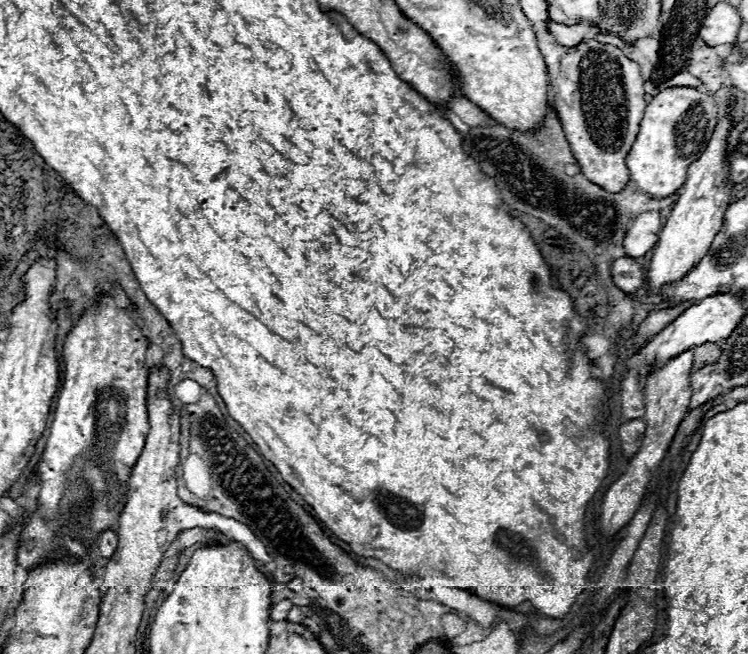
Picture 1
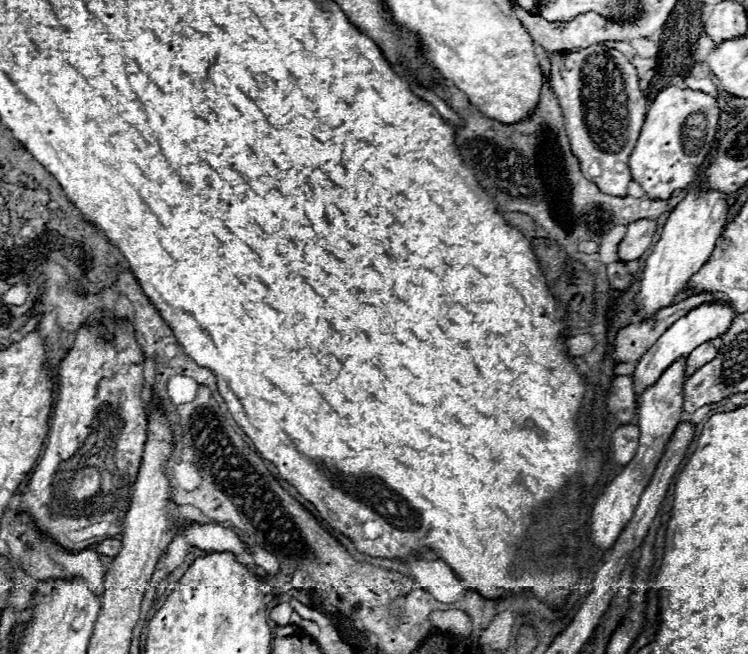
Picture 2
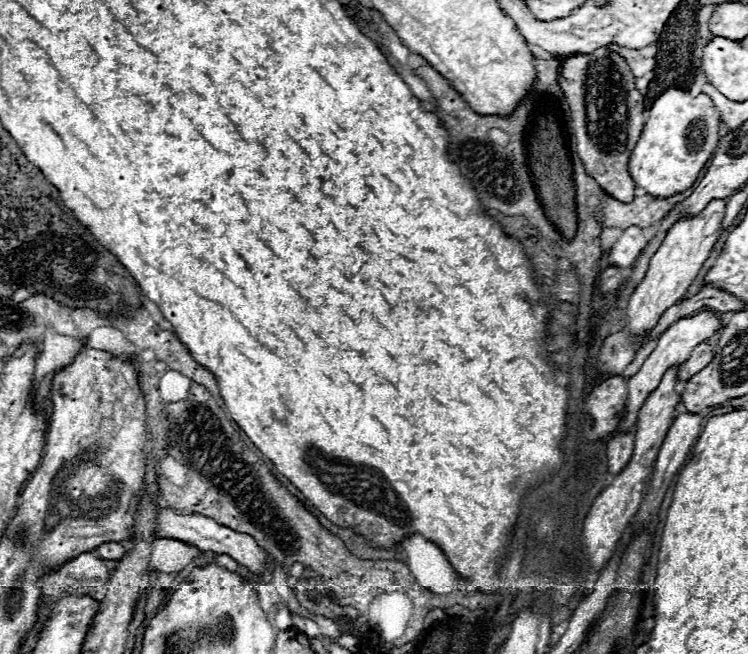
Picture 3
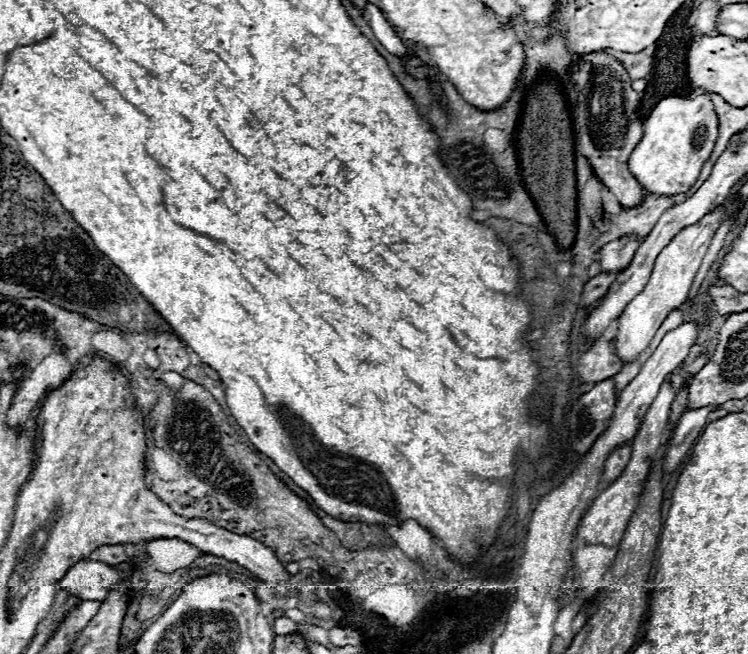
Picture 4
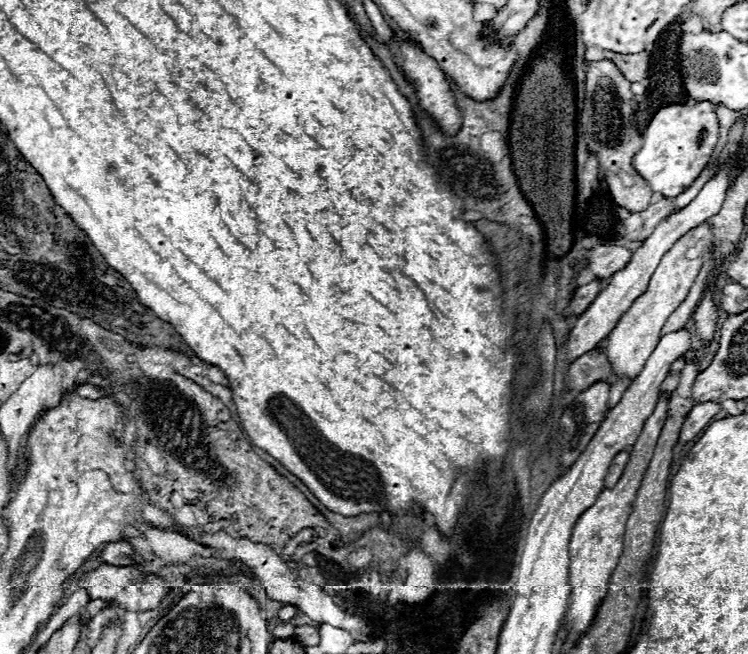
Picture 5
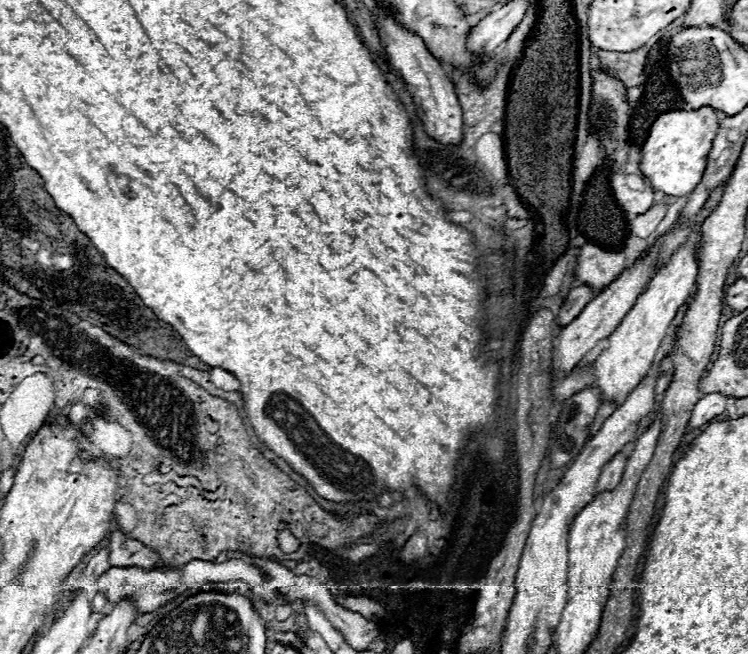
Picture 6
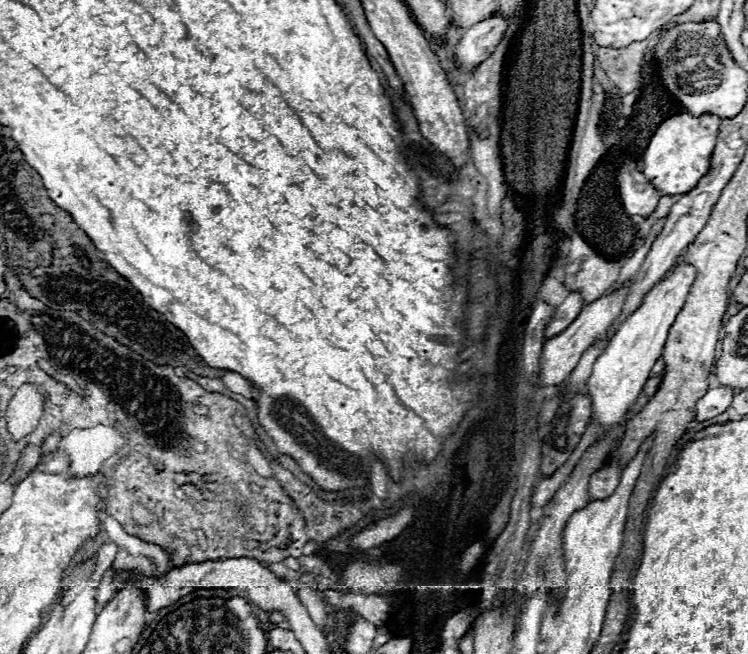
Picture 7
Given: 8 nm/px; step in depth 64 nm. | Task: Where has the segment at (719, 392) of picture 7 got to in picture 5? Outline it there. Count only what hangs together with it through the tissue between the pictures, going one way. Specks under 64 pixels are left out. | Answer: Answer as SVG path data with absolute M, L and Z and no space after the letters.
M700 402L696 404L690 414L684 420L682 432L680 432L680 444L690 442L702 428L706 428L712 420L712 416L716 416L720 412L720 404L718 402Z

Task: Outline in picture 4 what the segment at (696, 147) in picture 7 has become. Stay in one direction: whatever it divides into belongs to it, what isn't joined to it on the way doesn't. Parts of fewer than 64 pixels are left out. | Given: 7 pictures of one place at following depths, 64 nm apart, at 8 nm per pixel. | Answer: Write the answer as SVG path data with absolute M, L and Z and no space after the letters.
M668 96L656 104L644 124L644 138L630 154L630 172L642 188L658 196L674 196L686 192L698 178L704 162L710 158L718 138L718 116L708 96L680 98Z

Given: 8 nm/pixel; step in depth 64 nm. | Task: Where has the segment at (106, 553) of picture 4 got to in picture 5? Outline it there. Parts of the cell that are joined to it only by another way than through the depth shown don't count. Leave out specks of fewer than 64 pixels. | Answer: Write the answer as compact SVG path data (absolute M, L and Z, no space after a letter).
M118 540L106 544L106 548L102 550L102 558L106 564L112 566L132 566L136 560L136 552L132 544L128 544L126 540Z

